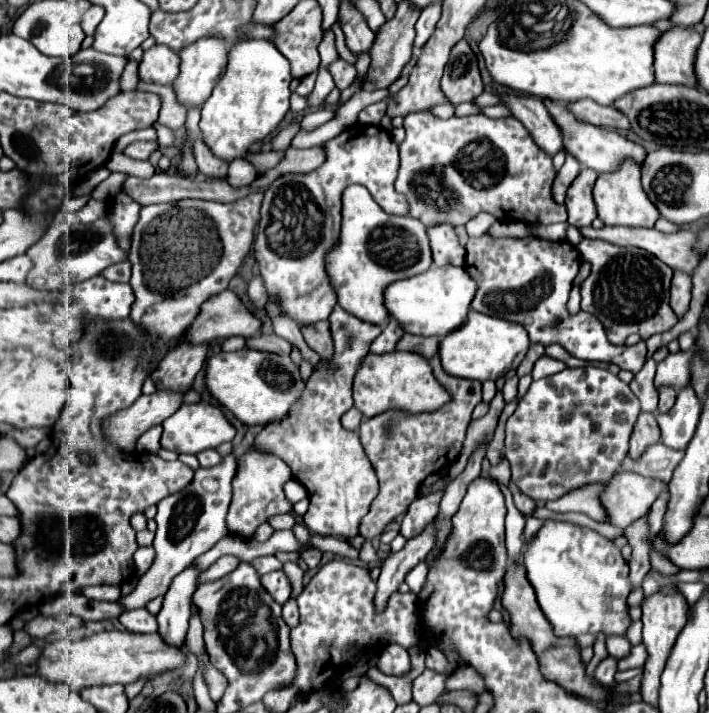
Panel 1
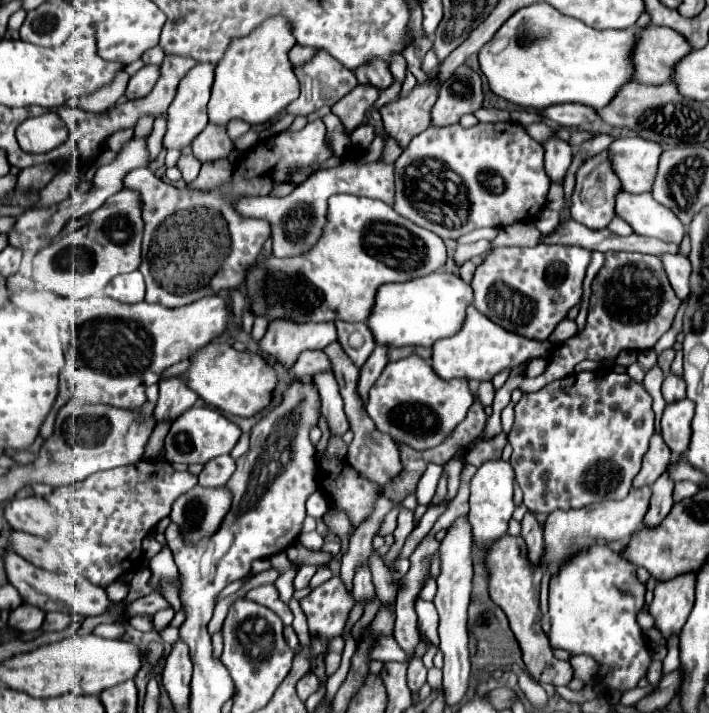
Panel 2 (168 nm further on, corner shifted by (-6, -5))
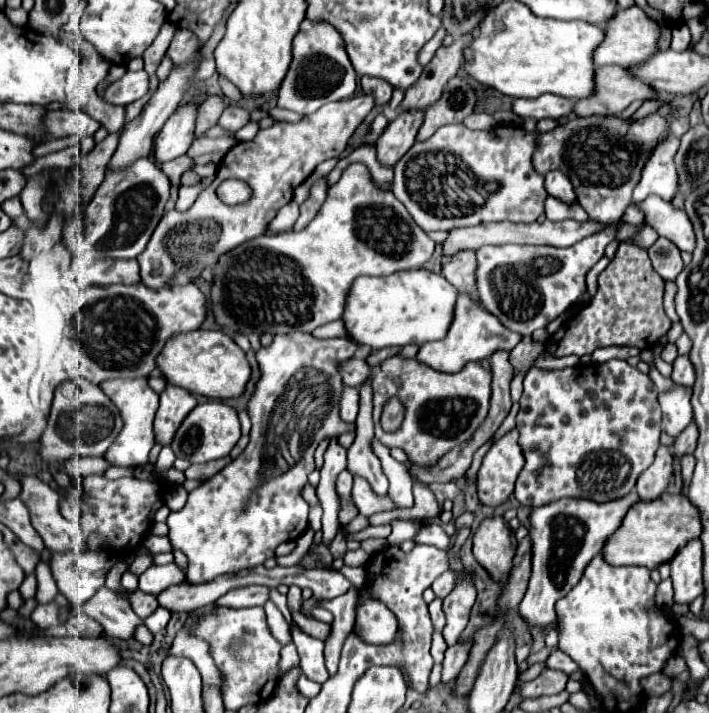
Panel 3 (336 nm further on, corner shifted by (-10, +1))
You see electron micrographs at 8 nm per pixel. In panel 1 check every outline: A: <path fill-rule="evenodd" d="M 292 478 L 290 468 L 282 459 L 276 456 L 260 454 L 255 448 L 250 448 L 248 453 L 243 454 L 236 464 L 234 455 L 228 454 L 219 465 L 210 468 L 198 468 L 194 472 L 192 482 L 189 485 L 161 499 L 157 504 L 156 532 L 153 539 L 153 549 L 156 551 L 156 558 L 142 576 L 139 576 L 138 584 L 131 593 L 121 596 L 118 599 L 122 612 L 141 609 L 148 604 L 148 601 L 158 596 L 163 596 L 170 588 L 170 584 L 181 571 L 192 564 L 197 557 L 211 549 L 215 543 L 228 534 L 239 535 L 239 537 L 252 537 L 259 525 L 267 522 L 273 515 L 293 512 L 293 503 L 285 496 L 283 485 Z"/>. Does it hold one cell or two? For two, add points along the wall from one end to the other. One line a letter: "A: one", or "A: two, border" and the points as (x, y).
A: two, border (237, 464), (235, 475), (230, 484), (232, 495), (225, 516), (225, 524), (229, 533)

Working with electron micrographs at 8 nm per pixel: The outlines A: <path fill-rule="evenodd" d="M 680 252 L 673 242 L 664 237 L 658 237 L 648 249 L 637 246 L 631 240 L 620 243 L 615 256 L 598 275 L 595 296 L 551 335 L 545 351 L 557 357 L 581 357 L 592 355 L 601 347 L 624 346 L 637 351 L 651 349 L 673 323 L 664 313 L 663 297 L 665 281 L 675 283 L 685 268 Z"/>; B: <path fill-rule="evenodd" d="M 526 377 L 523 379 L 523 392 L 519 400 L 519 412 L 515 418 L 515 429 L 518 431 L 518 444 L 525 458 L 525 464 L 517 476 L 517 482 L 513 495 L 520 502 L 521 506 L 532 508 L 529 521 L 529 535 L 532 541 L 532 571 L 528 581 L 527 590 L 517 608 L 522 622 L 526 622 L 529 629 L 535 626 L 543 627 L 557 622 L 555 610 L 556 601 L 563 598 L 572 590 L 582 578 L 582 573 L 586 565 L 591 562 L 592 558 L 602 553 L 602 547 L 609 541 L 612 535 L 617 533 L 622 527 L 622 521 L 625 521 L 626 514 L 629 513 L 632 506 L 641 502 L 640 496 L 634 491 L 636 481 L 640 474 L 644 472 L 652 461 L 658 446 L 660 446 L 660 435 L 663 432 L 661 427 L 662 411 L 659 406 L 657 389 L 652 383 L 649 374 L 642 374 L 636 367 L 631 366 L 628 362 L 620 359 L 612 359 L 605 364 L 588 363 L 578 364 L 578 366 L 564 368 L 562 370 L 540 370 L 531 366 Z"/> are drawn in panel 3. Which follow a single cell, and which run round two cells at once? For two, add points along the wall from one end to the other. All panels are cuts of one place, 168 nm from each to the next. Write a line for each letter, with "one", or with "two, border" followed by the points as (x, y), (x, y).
A: two, border (648, 249), (647, 253), (651, 266), (665, 280)
B: two, border (633, 490), (620, 497), (605, 501), (561, 497), (532, 509)

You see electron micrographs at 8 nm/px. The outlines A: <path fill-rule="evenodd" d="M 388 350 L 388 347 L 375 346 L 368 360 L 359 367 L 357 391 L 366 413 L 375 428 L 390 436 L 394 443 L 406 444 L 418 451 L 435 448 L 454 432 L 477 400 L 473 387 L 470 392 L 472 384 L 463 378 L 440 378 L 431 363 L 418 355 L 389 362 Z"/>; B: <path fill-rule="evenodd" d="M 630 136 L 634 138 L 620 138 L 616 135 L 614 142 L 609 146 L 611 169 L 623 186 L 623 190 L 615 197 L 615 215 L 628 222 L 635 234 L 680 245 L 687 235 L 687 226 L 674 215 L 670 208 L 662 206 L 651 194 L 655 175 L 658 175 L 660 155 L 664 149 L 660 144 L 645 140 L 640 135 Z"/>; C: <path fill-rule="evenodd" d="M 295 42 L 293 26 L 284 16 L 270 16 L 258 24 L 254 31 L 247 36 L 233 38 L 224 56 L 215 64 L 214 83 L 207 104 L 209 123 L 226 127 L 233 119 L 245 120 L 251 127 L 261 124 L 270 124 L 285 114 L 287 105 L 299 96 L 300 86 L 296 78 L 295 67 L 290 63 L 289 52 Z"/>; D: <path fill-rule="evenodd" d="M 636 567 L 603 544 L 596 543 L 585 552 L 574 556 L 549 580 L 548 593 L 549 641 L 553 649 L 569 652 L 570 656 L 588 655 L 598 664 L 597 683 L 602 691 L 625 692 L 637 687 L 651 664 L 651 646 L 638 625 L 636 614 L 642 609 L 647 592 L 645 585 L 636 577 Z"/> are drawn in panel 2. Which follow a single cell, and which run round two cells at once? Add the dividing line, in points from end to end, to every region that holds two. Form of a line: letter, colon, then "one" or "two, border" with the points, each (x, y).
A: two, border (388, 360), (375, 379), (375, 382), (369, 388), (366, 404)
B: two, border (623, 190), (630, 193), (650, 193)
C: one
D: one

